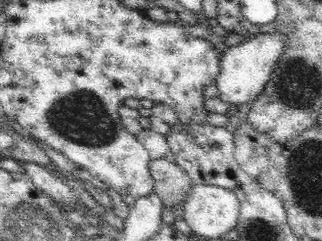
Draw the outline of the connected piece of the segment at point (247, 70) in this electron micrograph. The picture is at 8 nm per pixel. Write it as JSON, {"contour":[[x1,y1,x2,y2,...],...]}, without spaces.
{"contour":[[267,33,253,36,248,41,242,41,237,46,222,53,218,75,213,86,217,87,219,102,227,104,232,112,245,104,252,102,262,93,267,78,273,72,278,57,282,55,283,44,287,44,287,35]]}

